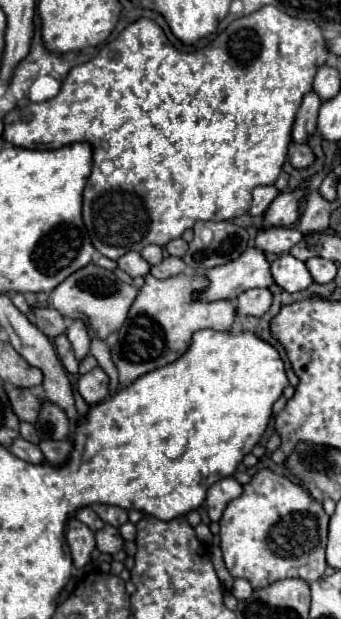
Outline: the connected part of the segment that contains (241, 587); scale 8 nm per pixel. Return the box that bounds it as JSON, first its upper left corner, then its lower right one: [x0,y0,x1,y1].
[232,579,254,601]

